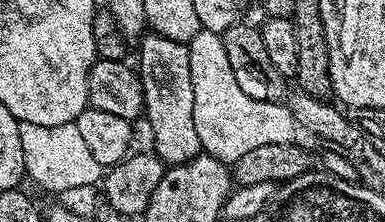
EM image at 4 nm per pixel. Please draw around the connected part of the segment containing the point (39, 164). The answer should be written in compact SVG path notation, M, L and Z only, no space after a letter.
M20 123L23 171L35 184L48 184L54 190L69 187L98 185L105 175L104 165L93 158L89 145L81 138L81 130L73 124L63 126L33 126Z

